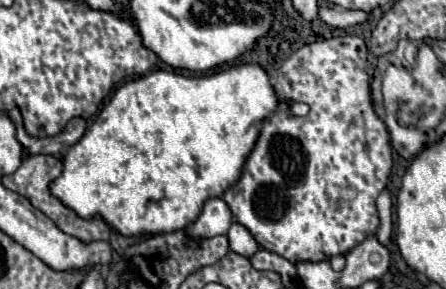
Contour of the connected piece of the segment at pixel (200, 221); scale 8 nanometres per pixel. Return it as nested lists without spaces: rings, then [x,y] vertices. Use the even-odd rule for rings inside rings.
[[[219,197],[209,199],[203,207],[203,213],[197,217],[195,223],[191,223],[185,231],[193,239],[207,239],[207,237],[217,237],[225,235],[227,229],[231,227],[231,211],[227,203]]]

